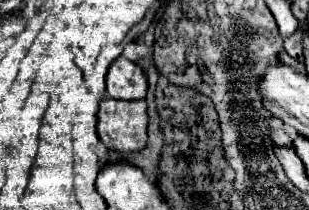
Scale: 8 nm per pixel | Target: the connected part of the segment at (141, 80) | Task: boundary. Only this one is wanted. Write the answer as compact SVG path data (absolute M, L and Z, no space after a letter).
M120 55L108 69L106 93L112 99L144 99L148 81L144 71L124 55Z

